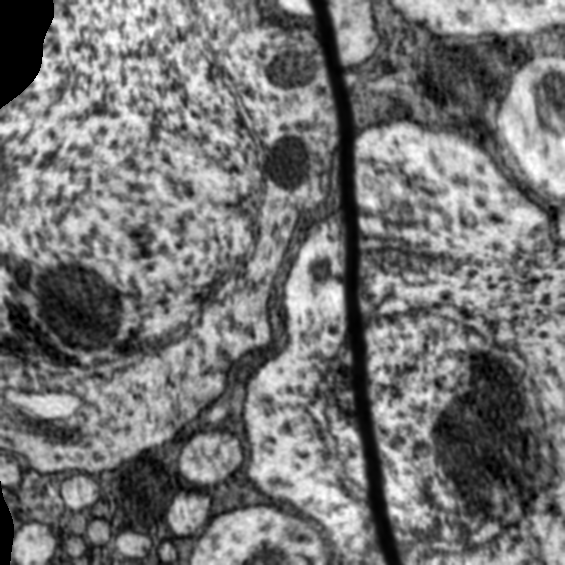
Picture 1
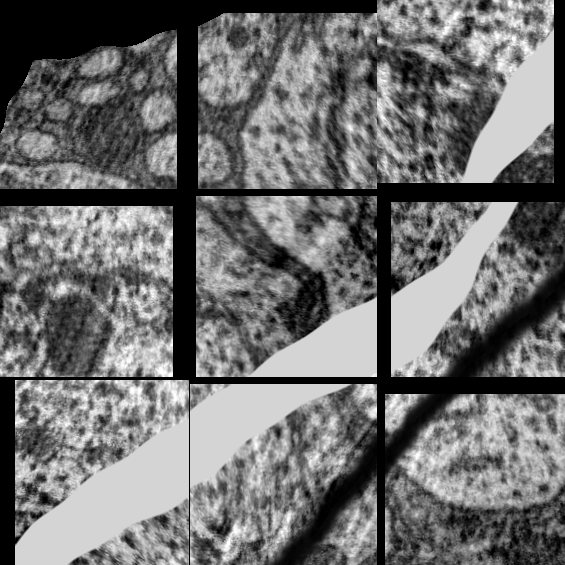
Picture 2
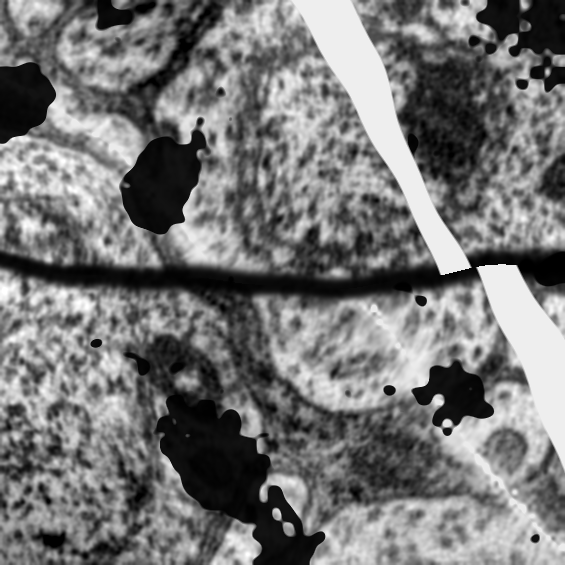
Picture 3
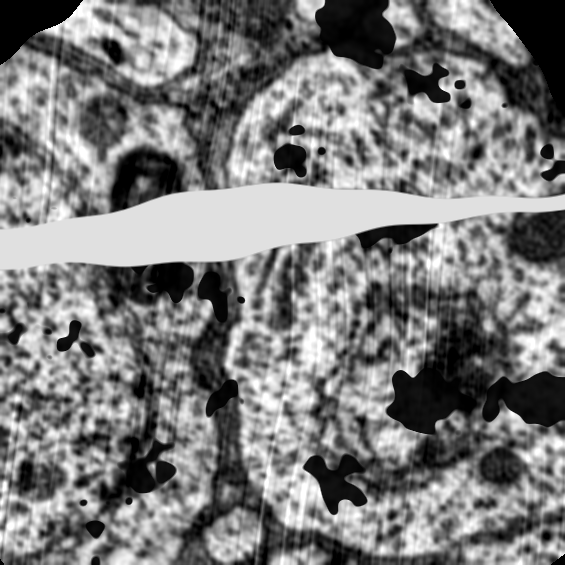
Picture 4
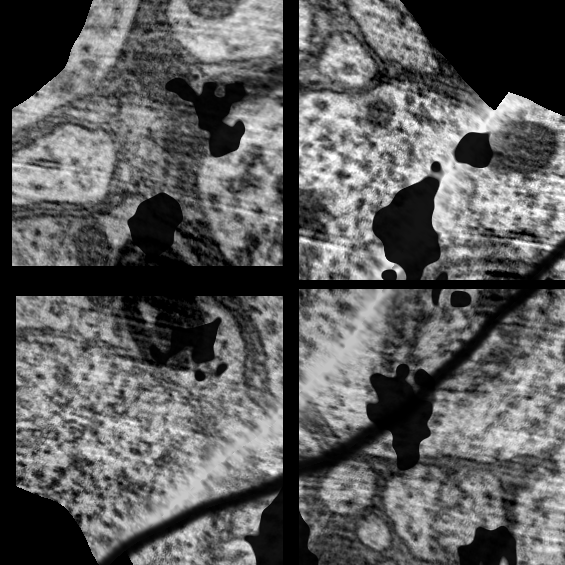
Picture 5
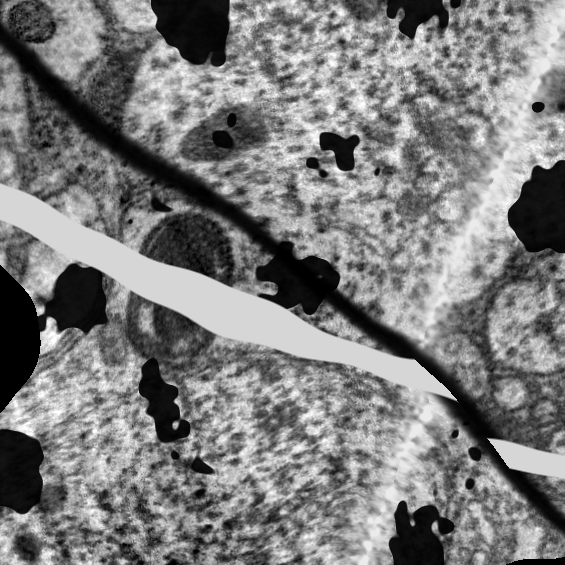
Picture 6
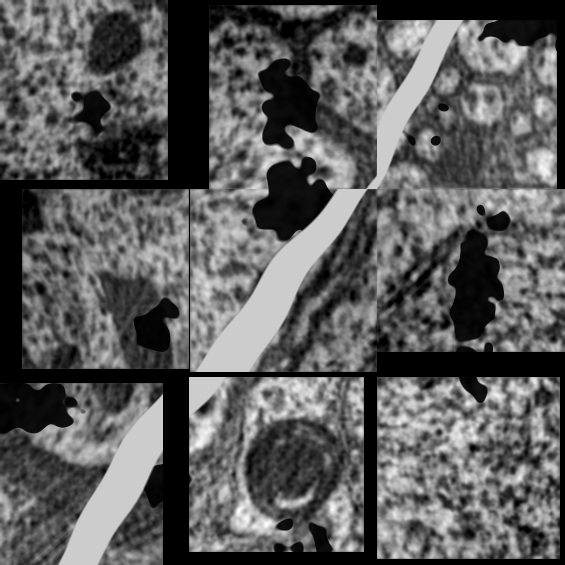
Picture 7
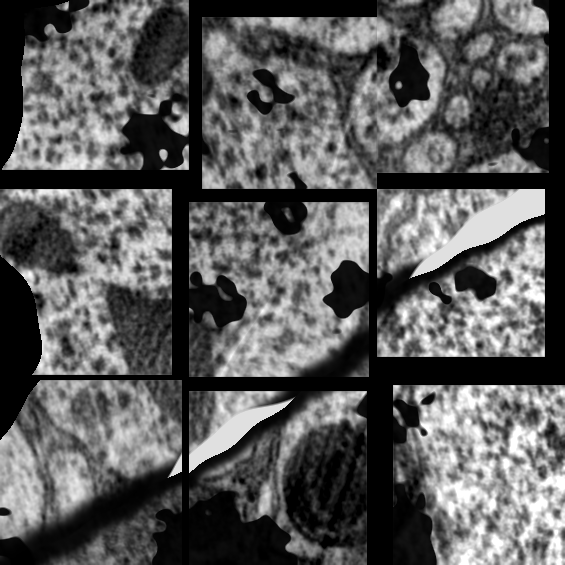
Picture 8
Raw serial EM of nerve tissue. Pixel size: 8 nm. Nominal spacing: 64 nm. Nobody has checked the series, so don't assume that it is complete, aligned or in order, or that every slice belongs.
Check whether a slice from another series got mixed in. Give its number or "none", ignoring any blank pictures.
none

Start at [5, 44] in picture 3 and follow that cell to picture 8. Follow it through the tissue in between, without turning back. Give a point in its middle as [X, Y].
[477, 46]

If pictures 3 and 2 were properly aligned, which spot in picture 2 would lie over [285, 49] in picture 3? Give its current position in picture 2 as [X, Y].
[354, 92]

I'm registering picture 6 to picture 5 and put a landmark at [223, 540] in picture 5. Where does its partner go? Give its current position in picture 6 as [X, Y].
[441, 452]

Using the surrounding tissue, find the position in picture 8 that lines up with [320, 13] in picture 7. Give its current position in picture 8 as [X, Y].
[367, 45]

